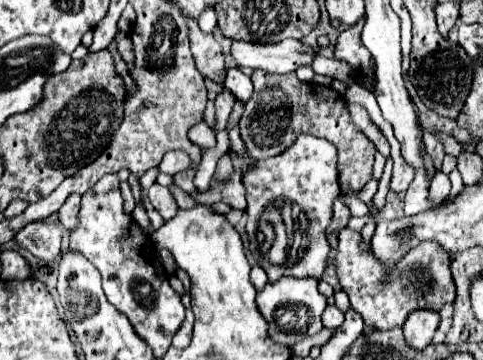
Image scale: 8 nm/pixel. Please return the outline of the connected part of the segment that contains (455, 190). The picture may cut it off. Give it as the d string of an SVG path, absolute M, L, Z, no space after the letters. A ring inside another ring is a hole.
M453 170L448 176L452 184L452 189L444 201L454 199L454 197L456 197L456 195L458 195L458 193L463 189L463 180L458 170Z

